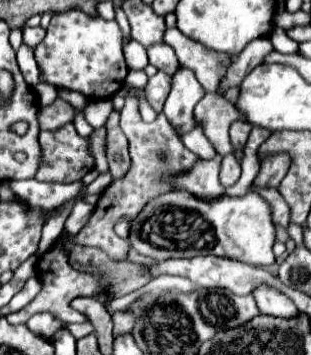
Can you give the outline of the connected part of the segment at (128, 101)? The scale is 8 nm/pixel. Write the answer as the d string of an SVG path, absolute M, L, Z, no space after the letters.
M129 93L125 97L125 107L121 109L121 127L129 139L129 153L131 153L131 169L125 177L113 181L101 195L95 213L91 215L89 223L81 229L81 233L77 237L67 235L73 243L79 245L89 245L89 247L99 247L107 253L109 259L113 261L123 261L127 251L129 251L129 243L125 239L119 239L115 235L115 223L125 217L127 221L135 219L135 215L139 215L139 211L143 211L143 207L161 193L173 191L175 187L171 183L165 181L165 177L171 175L181 175L185 171L189 171L199 157L195 153L191 153L175 135L173 127L167 123L167 119L157 119L153 123L143 123L143 119L139 117L139 101L133 93Z

